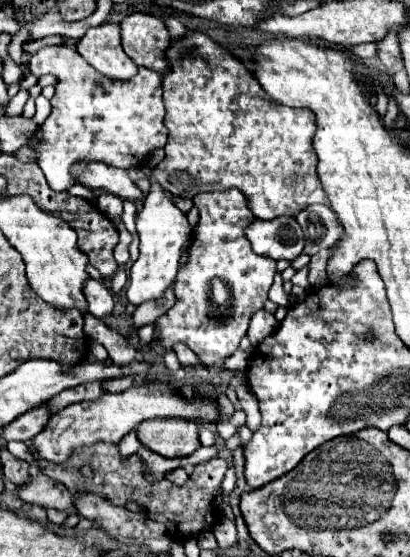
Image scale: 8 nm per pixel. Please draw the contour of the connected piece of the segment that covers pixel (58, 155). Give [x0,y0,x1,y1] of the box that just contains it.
[27,44,167,190]

